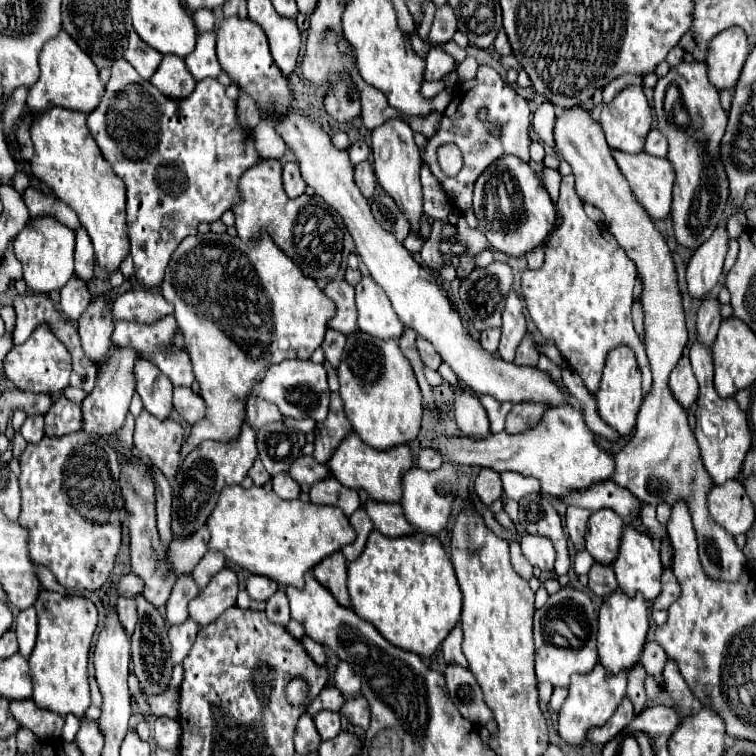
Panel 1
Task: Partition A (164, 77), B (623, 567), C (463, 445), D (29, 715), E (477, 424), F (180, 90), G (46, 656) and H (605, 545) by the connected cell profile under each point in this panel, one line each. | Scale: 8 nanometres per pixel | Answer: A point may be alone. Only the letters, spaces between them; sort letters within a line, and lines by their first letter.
A F
B
C
D
E
G
H

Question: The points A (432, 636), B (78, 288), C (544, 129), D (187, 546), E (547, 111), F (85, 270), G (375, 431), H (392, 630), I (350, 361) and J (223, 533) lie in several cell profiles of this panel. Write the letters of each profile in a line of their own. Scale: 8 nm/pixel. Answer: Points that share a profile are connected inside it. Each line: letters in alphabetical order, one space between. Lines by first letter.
A H
B
C E
D
F
G I
J

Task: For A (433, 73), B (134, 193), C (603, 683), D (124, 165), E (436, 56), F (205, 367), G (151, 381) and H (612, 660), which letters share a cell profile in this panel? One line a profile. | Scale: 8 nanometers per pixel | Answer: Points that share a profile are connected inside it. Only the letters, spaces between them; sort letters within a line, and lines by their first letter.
A E
B D
C
F
G
H

